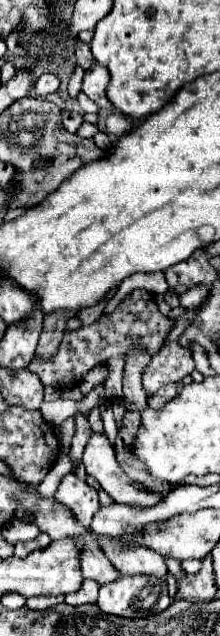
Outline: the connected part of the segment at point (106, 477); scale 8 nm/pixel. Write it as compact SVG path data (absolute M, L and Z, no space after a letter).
M106 433L90 435L90 441L84 449L82 463L86 467L86 473L94 477L100 483L100 487L120 505L144 509L164 501L162 493L150 491L142 483L136 483L128 475L124 475L124 471L116 463L114 447L108 441Z

